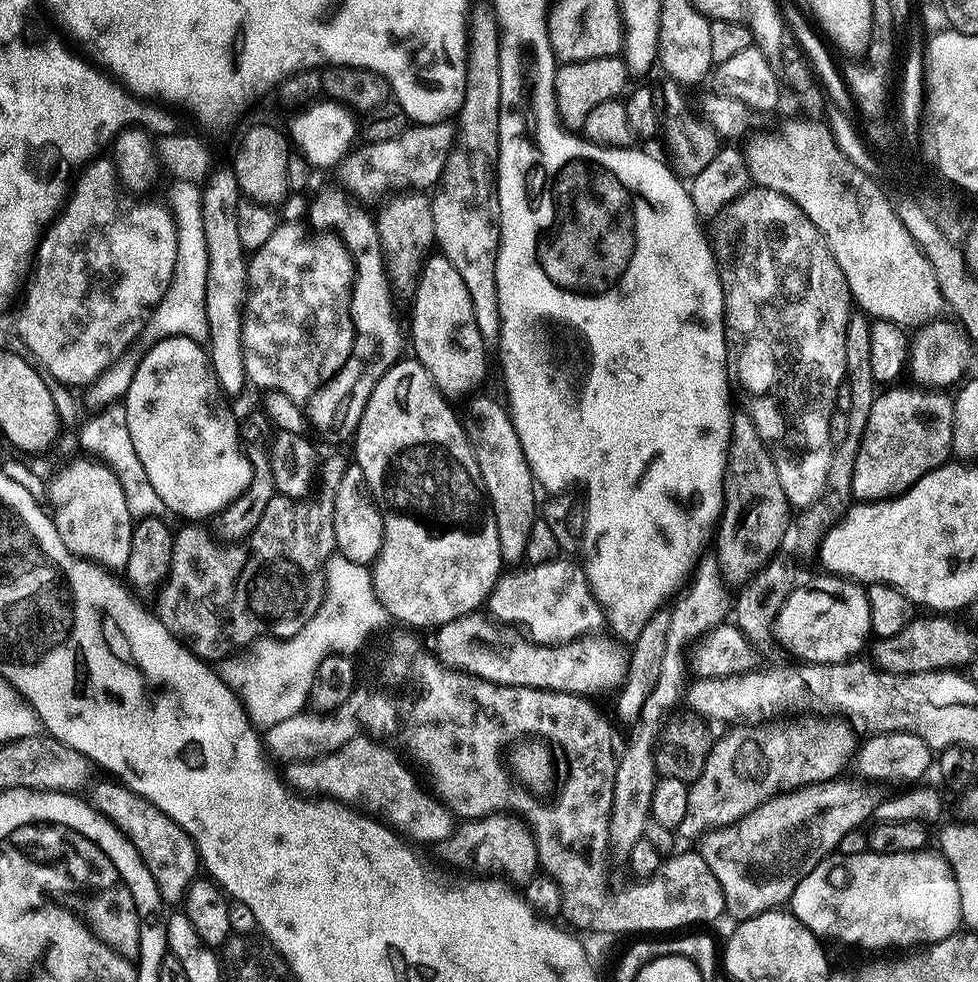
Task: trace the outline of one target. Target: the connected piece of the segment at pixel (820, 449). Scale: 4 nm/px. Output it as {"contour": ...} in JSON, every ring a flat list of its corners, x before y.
{"contour":[[749,187,736,200,730,201,715,216,711,224,710,243,712,253,716,255,716,265,720,271,720,281,724,291,724,337,728,343,728,378,738,393,739,407,748,413,748,417,754,422,762,442,774,458,774,466,778,470,782,490,786,490,789,505,793,509,799,510,819,499,826,488,828,470,834,451,834,445,830,438,830,418,832,413,837,411,836,395,839,392,841,395,842,385,845,383,846,326,854,311,854,301,848,289,846,278,842,274,838,262,834,260,834,254,830,250,826,238,818,230,818,226,814,226,814,222,810,222,810,218,806,218,804,211,782,193,775,192,770,188]]}

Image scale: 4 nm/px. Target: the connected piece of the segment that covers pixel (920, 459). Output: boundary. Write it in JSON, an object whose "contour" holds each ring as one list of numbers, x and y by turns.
{"contour":[[892,386,889,392,881,391,877,395,874,406,870,406,870,422,866,422,866,430,862,434,860,439,860,445,858,446,858,454,854,458,854,474,852,475,852,500,856,502,871,502,873,500,890,500,894,496,899,496,901,492,905,492,908,488,912,487,914,482,918,482,926,473,933,472,935,468,939,468,941,464,949,463,950,457,952,456,952,431,954,430,954,406,952,405,953,397,944,390,925,390,919,386,911,386,912,388,894,388,898,386]]}

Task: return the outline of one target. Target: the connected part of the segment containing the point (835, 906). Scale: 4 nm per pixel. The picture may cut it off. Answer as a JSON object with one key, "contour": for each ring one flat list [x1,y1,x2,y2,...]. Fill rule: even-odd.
{"contour":[[926,851,830,855,798,882,790,911,825,941,841,940,860,948,937,944,961,931,962,902,952,865,939,851]]}

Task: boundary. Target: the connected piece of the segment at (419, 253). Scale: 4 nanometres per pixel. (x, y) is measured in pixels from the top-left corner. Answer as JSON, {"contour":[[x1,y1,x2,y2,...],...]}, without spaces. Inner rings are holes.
{"contour":[[408,190,403,194,393,195,388,202,389,204,374,216,380,249,384,255,384,271,387,272,391,290,397,297,412,298,416,294,420,270,436,242,434,210,431,199,420,190]]}

